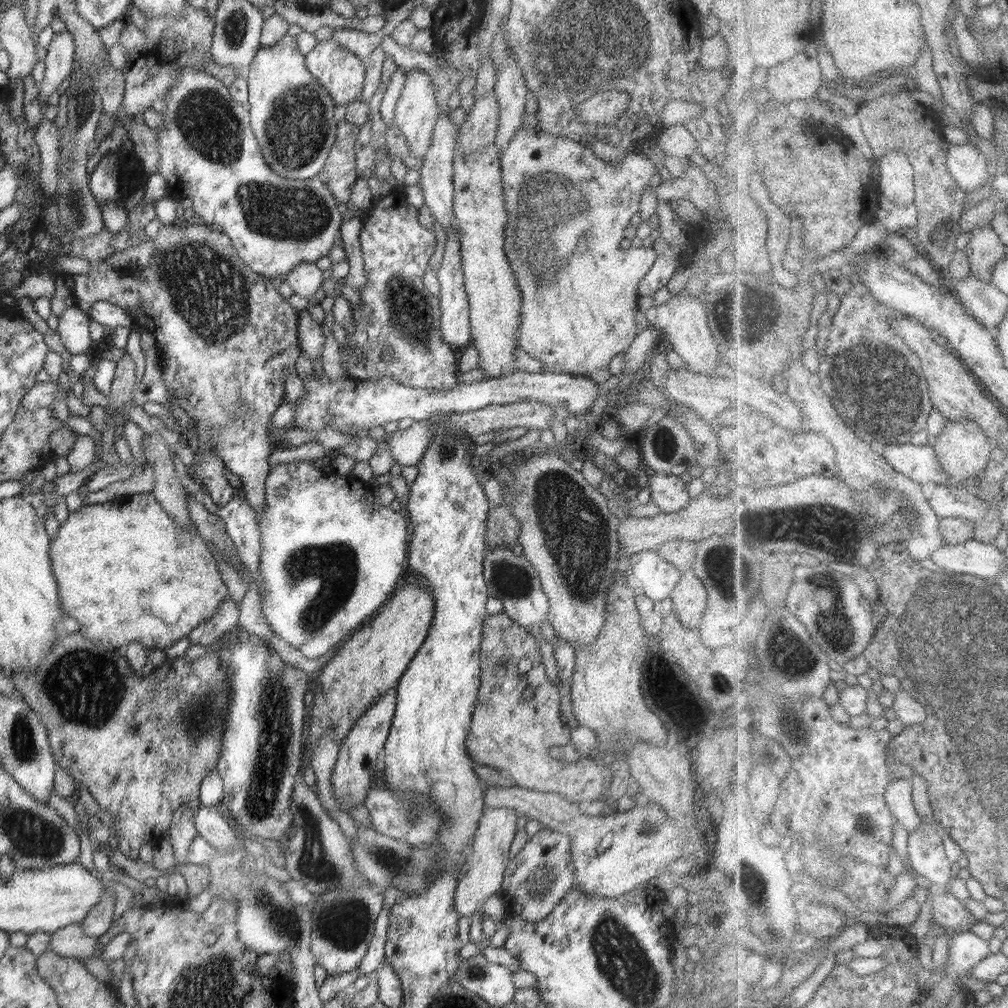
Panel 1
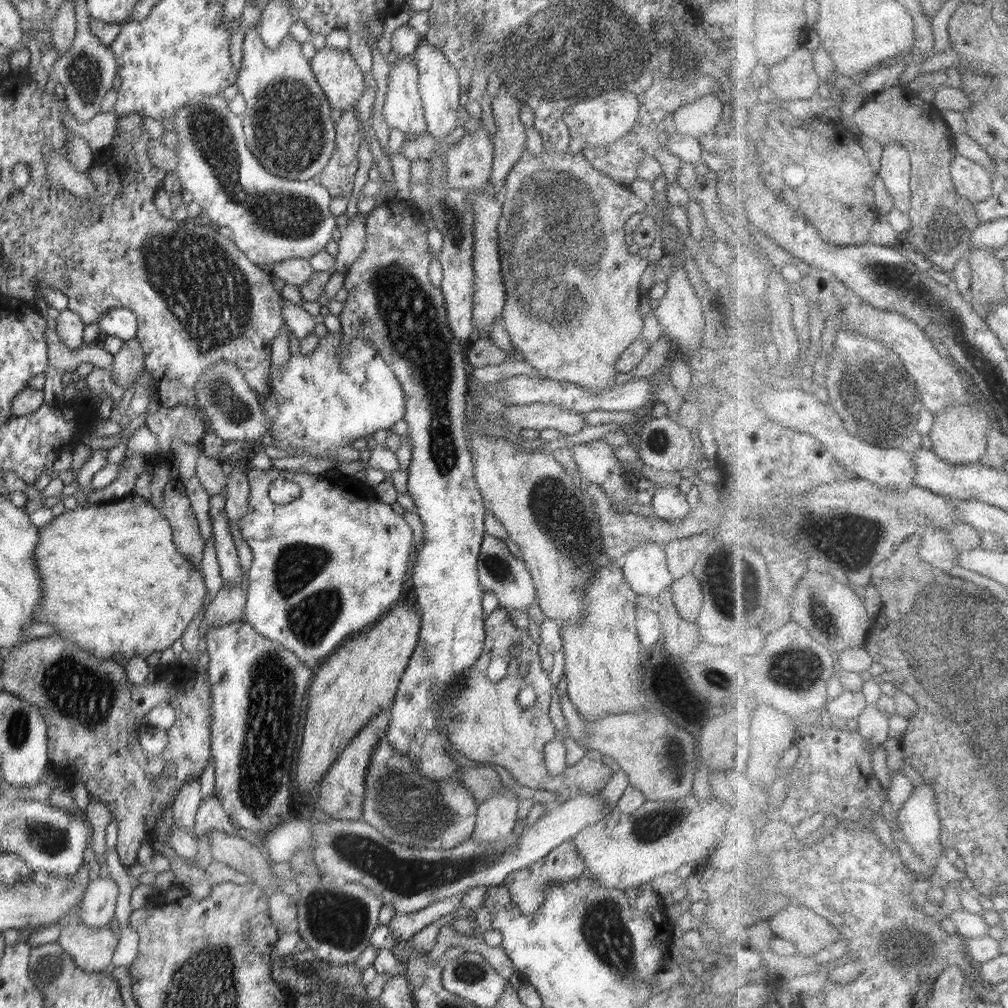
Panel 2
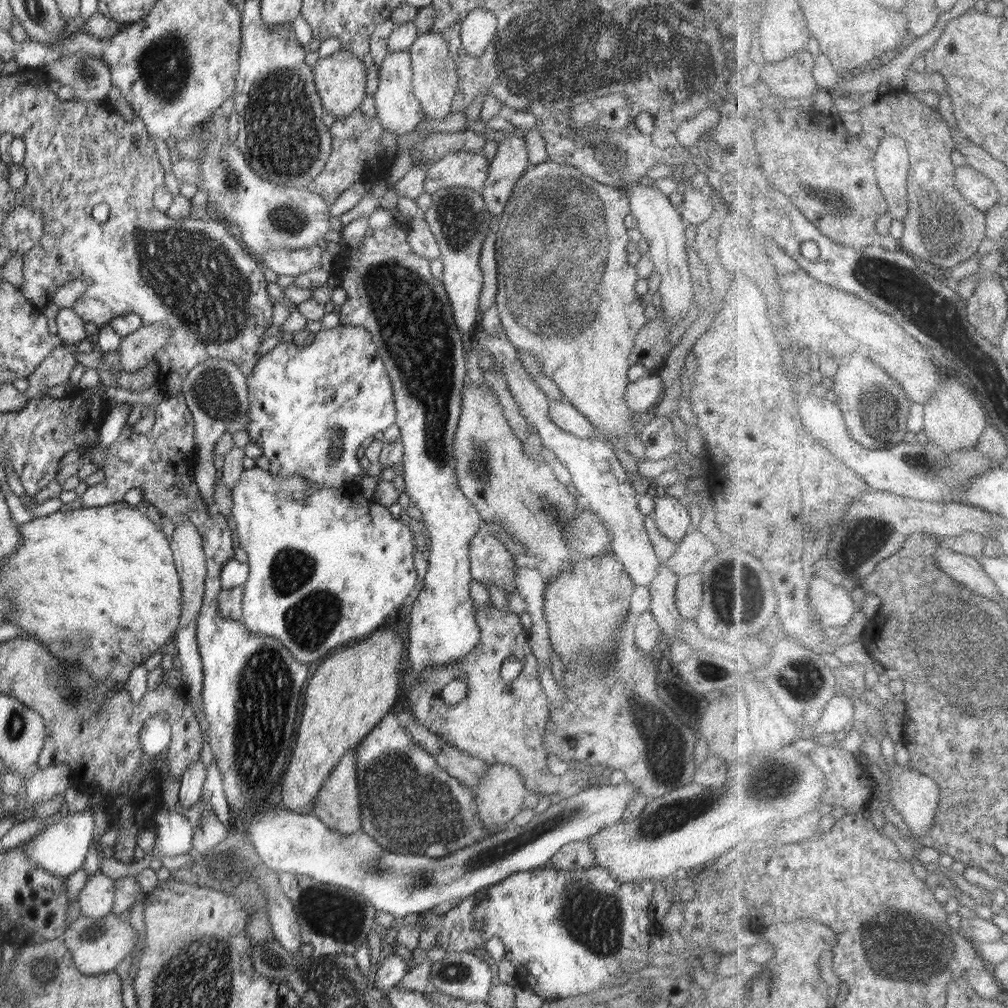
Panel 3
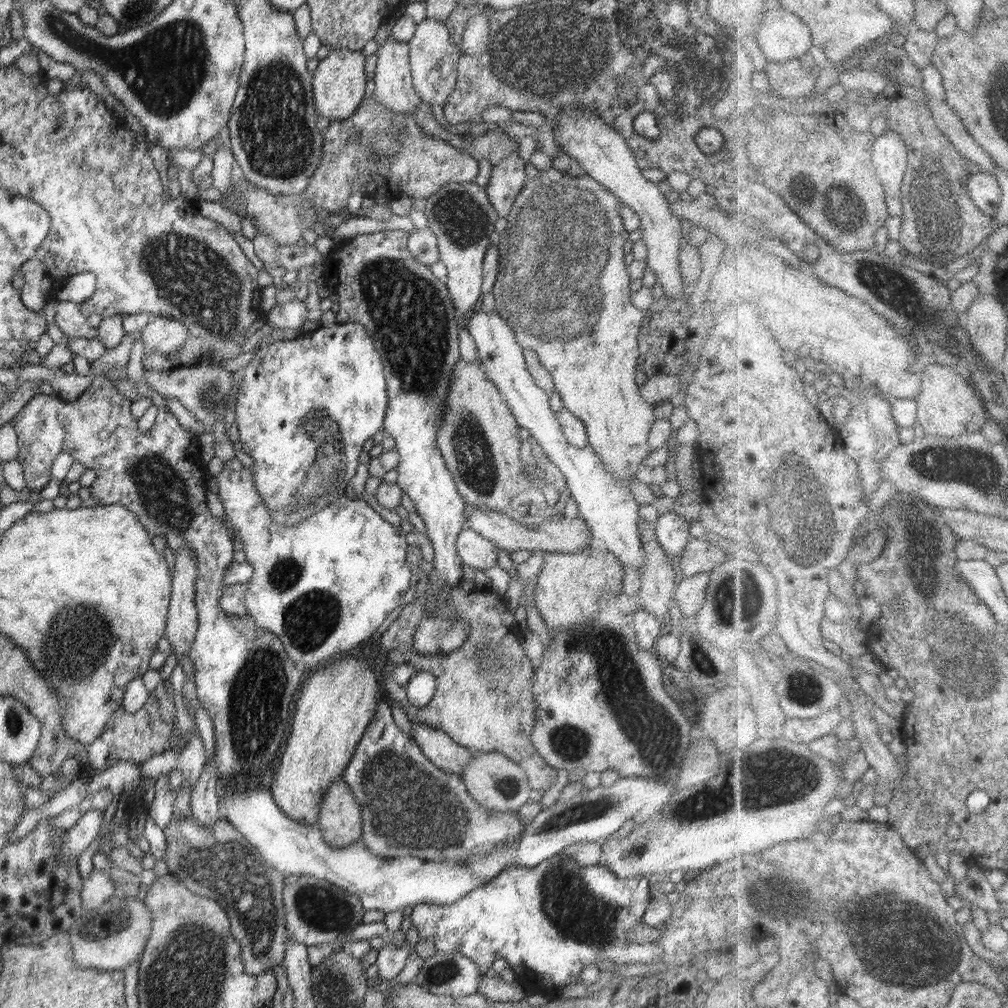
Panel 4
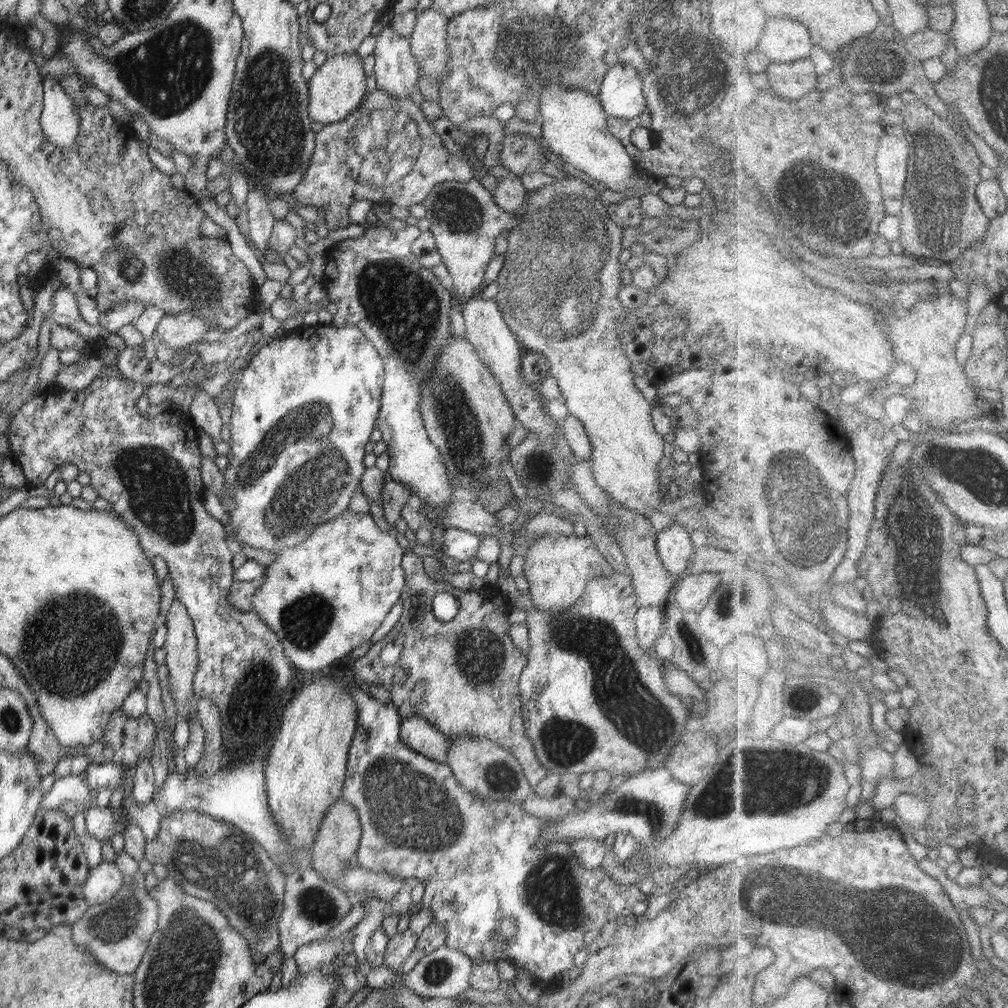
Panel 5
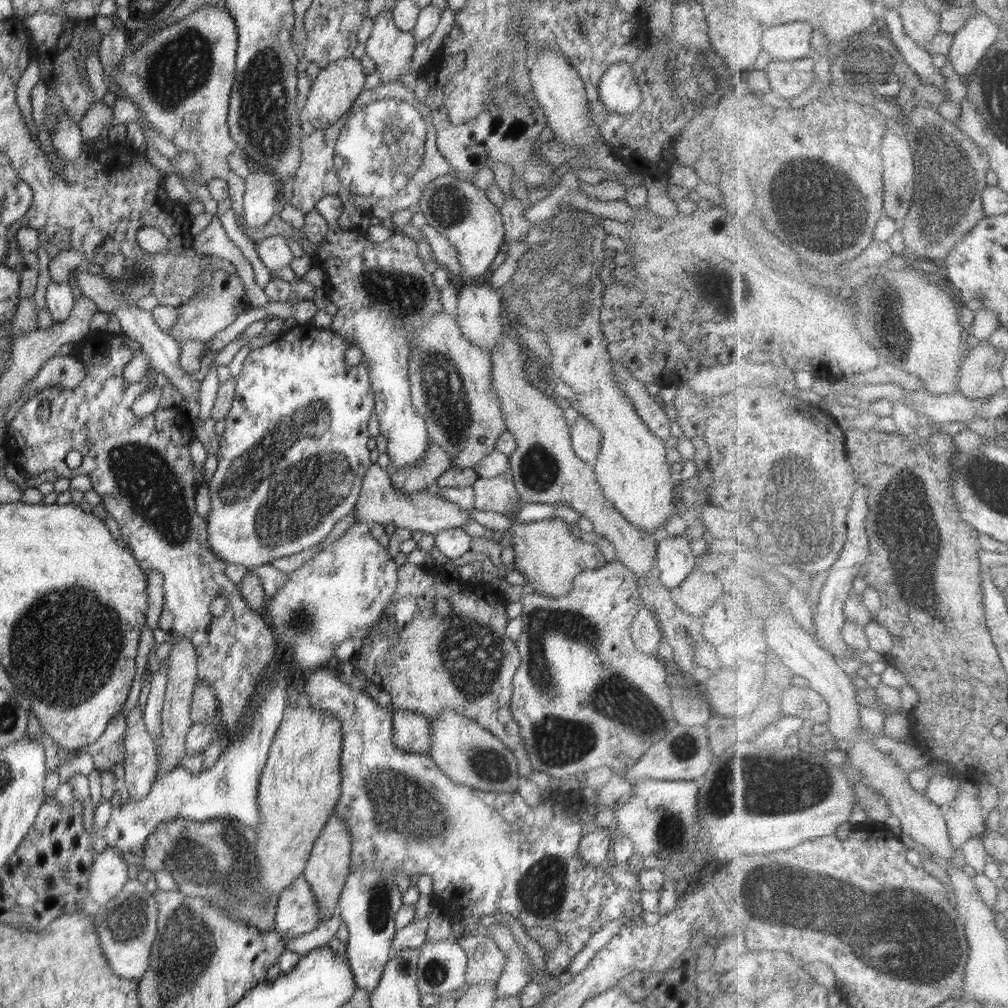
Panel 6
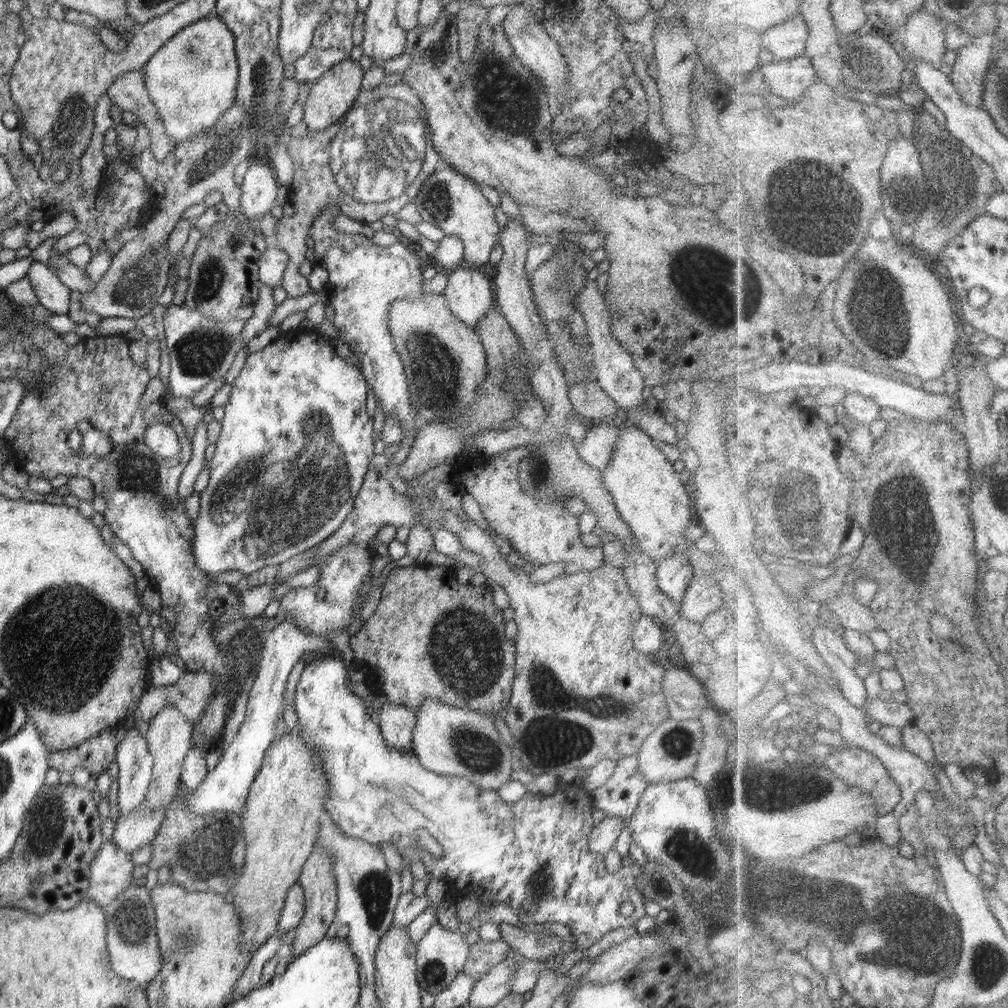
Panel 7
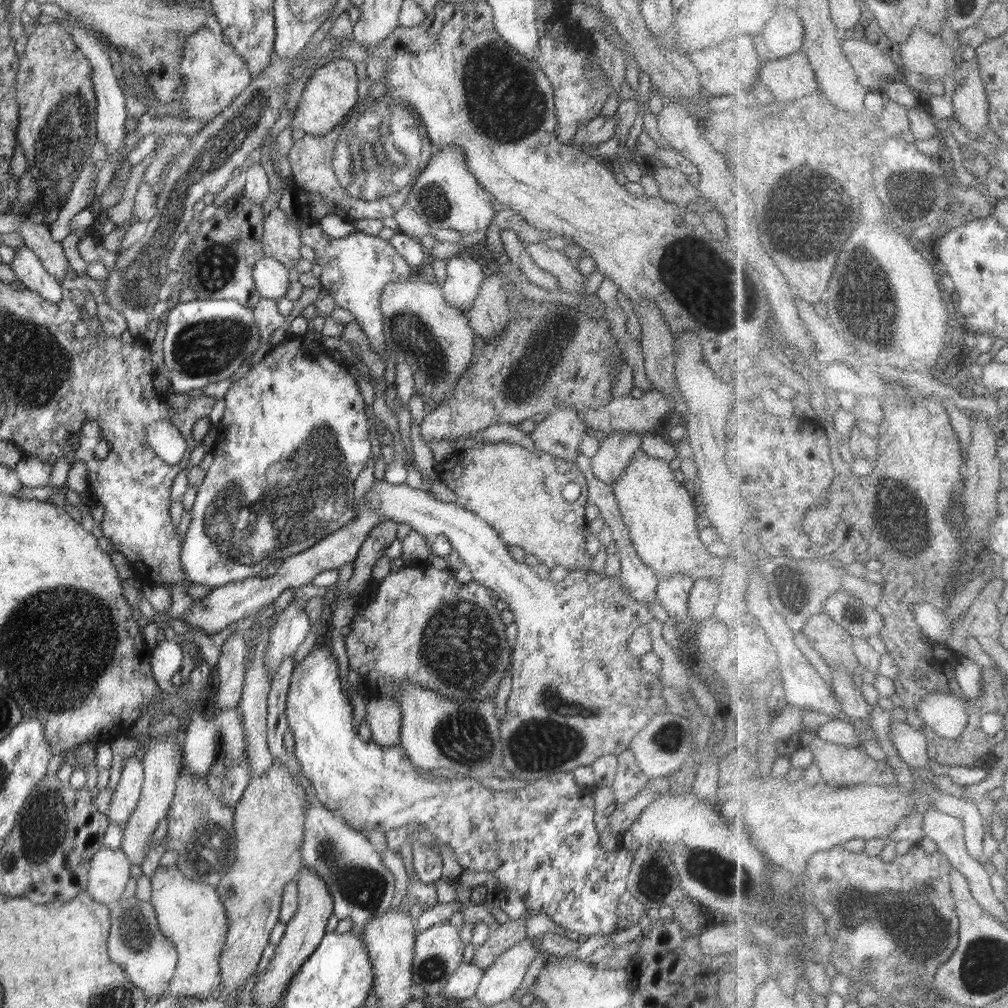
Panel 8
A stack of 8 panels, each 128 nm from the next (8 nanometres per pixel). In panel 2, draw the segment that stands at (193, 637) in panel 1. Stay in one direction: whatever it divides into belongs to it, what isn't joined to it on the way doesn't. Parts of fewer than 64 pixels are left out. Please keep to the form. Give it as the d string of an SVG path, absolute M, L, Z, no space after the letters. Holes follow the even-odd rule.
M223 586L214 599L207 604L202 617L202 628L200 636L206 636L206 632L214 626L224 626L224 624L241 622L245 612L246 591L244 588Z

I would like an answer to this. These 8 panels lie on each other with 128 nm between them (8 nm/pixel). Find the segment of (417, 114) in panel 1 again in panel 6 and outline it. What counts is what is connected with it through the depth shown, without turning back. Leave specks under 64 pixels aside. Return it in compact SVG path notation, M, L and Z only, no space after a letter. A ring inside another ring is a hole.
M390 6L380 12L373 20L373 29L365 44L365 54L374 60L375 70L380 72L380 80L382 80L384 84L400 81L400 78L402 78L400 74L413 72L410 69L410 62L412 62L412 54L414 54L414 35L411 32L402 32L402 30L394 24L392 15L393 12Z

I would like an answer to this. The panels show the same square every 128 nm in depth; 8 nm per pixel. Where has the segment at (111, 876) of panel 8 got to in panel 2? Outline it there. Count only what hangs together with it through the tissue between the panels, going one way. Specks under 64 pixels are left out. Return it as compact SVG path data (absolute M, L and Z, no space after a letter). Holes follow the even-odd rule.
M106 877L90 880L79 907L78 923L92 928L110 926L116 906L119 888L112 879Z

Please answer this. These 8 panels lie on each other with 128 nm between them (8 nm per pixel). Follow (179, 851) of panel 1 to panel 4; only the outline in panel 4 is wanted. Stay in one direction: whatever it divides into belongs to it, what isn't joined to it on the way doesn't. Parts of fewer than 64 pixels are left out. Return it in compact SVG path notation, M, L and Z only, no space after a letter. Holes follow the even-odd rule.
M195 732L194 736L188 737L188 742L179 753L177 769L182 772L183 786L192 789L194 784L200 780L200 774L206 764L206 748L202 743L200 733Z

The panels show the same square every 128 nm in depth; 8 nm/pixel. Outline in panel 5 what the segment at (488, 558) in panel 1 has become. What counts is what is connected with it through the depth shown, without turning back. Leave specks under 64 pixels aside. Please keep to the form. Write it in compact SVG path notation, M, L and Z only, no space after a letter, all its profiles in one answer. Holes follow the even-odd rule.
M450 527L445 529L442 536L442 551L457 562L468 560L472 563L476 560L478 546L480 546L478 535L468 531Z

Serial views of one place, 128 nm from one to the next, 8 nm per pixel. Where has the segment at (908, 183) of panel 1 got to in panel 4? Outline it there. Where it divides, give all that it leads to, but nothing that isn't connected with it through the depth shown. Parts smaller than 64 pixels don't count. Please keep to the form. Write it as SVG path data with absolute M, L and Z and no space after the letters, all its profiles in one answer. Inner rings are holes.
M887 130L877 140L874 162L882 184L886 186L887 201L891 216L904 216L904 192L906 174L911 166L910 145L900 132Z

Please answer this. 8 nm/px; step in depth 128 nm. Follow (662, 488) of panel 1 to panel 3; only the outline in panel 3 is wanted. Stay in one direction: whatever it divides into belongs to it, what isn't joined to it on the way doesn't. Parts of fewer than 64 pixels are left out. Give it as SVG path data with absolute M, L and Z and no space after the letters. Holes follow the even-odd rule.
M664 495L664 497L654 497L655 508L653 511L654 524L668 538L676 544L691 530L689 509L685 500Z

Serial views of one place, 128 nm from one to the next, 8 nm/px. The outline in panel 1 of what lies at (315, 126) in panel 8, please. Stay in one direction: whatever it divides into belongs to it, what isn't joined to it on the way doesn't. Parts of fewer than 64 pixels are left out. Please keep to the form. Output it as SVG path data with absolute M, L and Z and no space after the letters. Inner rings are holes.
M334 39L318 42L312 51L305 54L305 60L310 74L328 91L336 106L347 106L348 103L362 96L362 87L367 73L366 63Z

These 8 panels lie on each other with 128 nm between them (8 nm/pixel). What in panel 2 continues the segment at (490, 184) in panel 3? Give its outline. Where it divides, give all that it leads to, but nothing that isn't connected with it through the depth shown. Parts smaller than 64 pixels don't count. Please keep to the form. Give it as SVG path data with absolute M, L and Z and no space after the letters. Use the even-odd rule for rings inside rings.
M501 85L492 106L496 134L493 139L493 167L489 180L500 199L500 194L505 190L506 175L518 164L518 159L526 150L526 124L518 117L521 102L506 85Z

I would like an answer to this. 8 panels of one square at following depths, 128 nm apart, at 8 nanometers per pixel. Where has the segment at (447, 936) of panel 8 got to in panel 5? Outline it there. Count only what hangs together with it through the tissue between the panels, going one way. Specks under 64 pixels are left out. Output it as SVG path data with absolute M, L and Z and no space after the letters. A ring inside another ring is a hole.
M443 945L435 952L422 958L409 973L394 976L394 980L412 989L414 993L423 997L442 997L454 999L462 997L463 992L470 988L470 976L472 976L473 961L458 950L451 950Z

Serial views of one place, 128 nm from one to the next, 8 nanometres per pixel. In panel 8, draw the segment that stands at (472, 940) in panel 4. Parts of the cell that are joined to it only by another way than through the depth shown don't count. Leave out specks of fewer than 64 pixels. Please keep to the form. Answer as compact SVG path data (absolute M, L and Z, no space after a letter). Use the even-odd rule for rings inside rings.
M316 643L312 650L310 650L310 654L300 664L295 664L290 678L290 686L288 686L288 694L286 694L286 717L288 717L288 726L295 742L293 753L301 764L302 773L311 783L314 792L316 792L316 801L338 814L346 822L346 825L351 826L354 831L360 832L362 835L368 835L371 831L385 834L390 830L402 828L406 825L409 825L413 829L413 823L423 825L425 827L424 830L430 831L430 834L435 836L440 843L448 844L452 848L452 852L456 855L463 870L494 873L496 882L498 883L498 889L501 893L505 890L516 890L516 894L522 898L522 902L526 905L528 916L546 914L548 918L552 919L552 922L563 926L567 930L584 934L584 936L612 934L617 933L618 930L632 928L644 914L647 914L649 908L634 898L627 888L628 876L634 860L633 853L630 849L627 850L620 846L613 854L609 854L602 848L599 842L598 832L596 831L596 824L594 823L595 801L593 794L588 788L582 790L580 785L574 781L571 771L560 770L551 772L542 778L530 781L530 784L527 784L525 788L512 791L488 789L480 783L480 780L471 779L470 777L458 776L454 778L448 777L447 779L440 779L438 777L436 779L432 775L422 775L412 764L408 755L406 755L404 747L384 747L376 744L371 739L363 740L358 735L358 731L354 729L354 710L352 708L346 691L342 690L340 669L338 669L336 657L332 654L332 648L324 643ZM622 902L631 906L631 912L626 916L619 916L618 914L618 905Z

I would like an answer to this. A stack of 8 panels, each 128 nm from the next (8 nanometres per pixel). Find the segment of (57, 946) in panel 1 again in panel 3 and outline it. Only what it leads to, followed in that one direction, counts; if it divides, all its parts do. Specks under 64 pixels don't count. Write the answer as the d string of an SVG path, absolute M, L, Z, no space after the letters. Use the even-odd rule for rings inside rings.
M111 911L100 919L80 914L63 932L62 939L70 950L77 969L85 975L96 975L114 971L130 955L134 949L136 932L126 916Z

